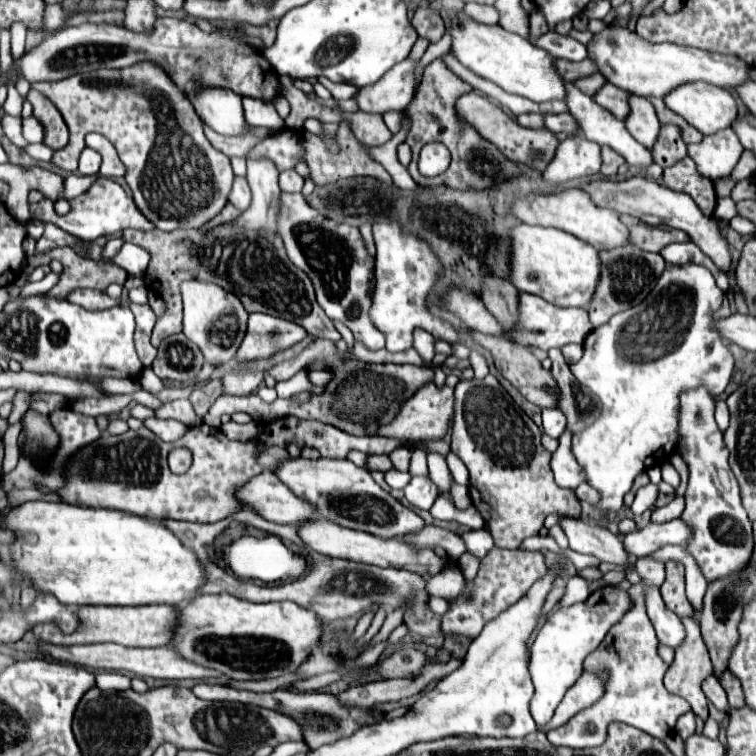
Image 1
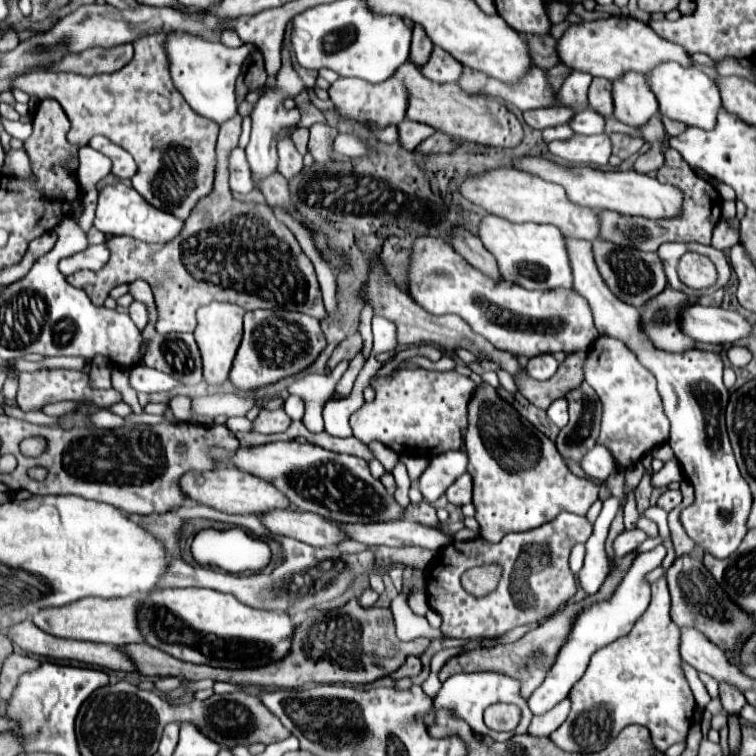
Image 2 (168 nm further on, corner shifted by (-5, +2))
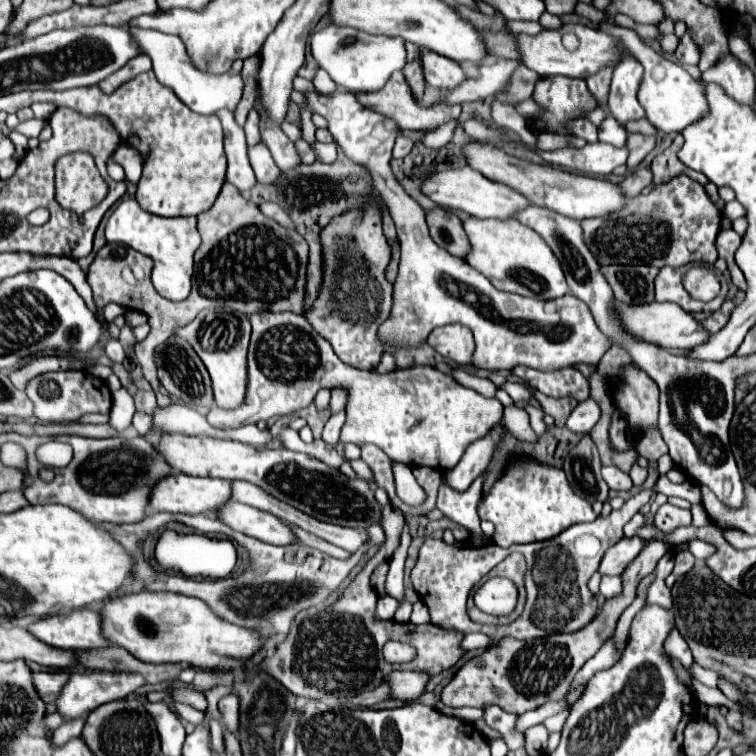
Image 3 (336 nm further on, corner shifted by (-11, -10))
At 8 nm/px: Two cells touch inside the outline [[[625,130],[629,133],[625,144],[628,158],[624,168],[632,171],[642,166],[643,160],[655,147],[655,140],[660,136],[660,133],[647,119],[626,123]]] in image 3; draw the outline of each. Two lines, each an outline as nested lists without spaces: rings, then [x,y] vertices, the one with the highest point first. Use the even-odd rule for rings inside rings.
[[[647,119],[631,121],[631,123],[626,123],[625,130],[629,133],[638,133],[643,136],[655,137],[660,136],[659,131],[654,127],[650,121]]]
[[[628,133],[625,148],[628,150],[628,158],[624,168],[632,171],[642,166],[643,160],[655,147],[655,137],[643,136],[638,133]]]

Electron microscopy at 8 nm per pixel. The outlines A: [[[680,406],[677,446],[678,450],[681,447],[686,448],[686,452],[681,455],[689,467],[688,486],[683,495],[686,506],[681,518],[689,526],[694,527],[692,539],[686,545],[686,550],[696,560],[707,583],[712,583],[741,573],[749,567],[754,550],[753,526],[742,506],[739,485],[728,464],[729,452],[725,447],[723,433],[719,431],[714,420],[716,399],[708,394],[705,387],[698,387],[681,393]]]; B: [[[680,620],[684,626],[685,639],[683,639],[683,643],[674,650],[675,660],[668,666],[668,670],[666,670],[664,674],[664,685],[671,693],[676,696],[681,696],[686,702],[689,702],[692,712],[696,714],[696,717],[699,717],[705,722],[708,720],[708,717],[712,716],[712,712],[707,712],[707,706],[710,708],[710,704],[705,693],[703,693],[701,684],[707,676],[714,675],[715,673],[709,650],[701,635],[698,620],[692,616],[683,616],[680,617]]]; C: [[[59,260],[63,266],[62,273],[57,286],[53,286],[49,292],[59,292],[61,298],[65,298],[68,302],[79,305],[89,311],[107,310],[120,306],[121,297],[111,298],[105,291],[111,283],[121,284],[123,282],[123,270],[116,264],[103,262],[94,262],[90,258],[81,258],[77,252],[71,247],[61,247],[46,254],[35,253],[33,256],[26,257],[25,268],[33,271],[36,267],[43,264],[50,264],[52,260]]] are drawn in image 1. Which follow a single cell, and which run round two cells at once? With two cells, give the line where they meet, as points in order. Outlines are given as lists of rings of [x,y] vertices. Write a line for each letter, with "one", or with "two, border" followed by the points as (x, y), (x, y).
A: one
B: one
C: two, border (104, 291), (96, 288), (77, 287), (73, 288), (67, 295)

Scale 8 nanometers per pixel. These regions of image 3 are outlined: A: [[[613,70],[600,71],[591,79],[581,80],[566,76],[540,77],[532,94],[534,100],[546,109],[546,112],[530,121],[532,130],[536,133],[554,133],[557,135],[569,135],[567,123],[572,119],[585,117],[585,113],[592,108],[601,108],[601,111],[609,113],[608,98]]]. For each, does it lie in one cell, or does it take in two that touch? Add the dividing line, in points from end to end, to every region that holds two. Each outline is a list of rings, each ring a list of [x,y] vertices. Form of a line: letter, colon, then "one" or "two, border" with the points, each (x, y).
A: two, border (586, 80), (586, 87), (597, 106)

